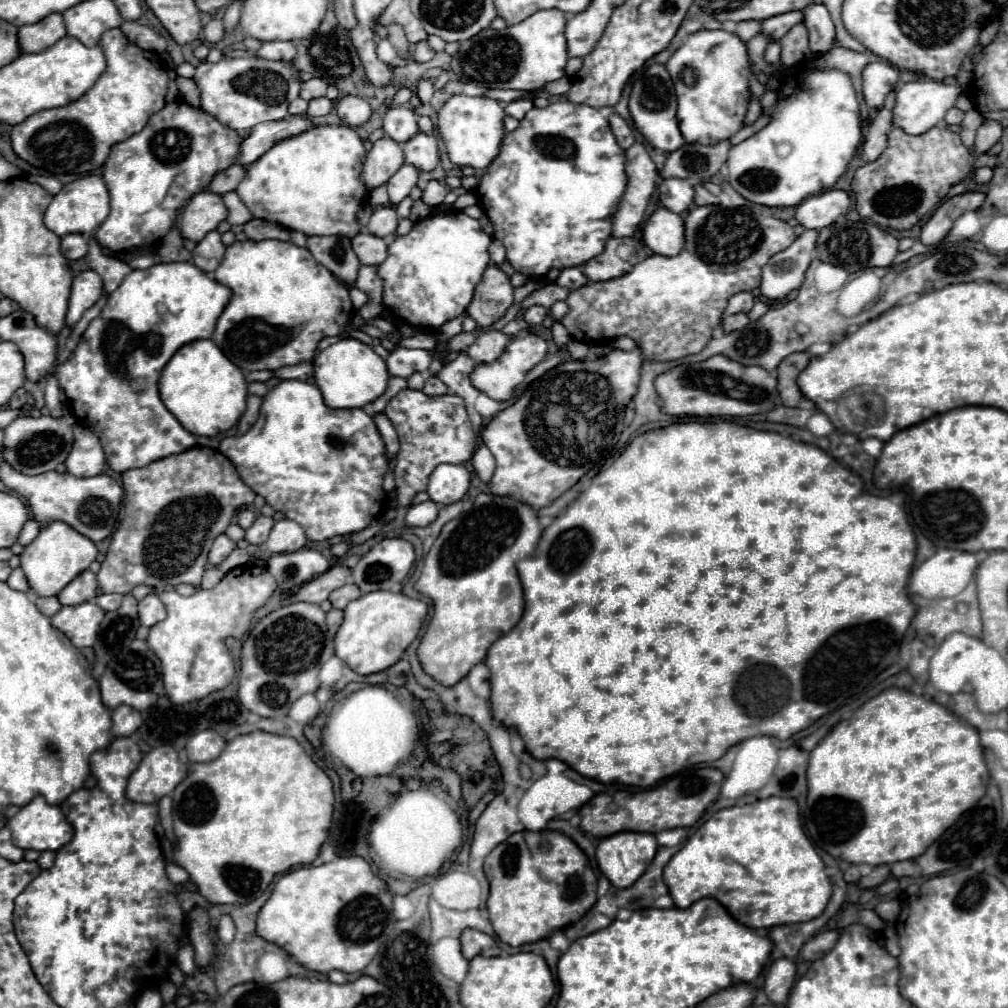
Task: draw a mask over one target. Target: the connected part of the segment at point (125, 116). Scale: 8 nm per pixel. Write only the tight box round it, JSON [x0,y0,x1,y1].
[11,29,169,175]

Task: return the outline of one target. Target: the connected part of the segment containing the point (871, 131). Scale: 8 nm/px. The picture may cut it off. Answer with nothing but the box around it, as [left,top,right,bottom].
[861,109,893,163]

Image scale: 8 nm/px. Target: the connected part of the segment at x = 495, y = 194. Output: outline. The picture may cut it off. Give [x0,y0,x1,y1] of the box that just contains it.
[477,101,627,277]

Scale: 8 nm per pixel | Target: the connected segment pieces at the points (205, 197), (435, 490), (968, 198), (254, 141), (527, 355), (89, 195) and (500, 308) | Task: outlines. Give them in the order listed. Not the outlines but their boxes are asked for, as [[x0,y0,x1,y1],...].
[[179,191,227,241],[427,465,471,505],[919,193,985,245],[237,115,311,167],[471,333,547,401],[45,175,109,237],[467,265,513,327]]

